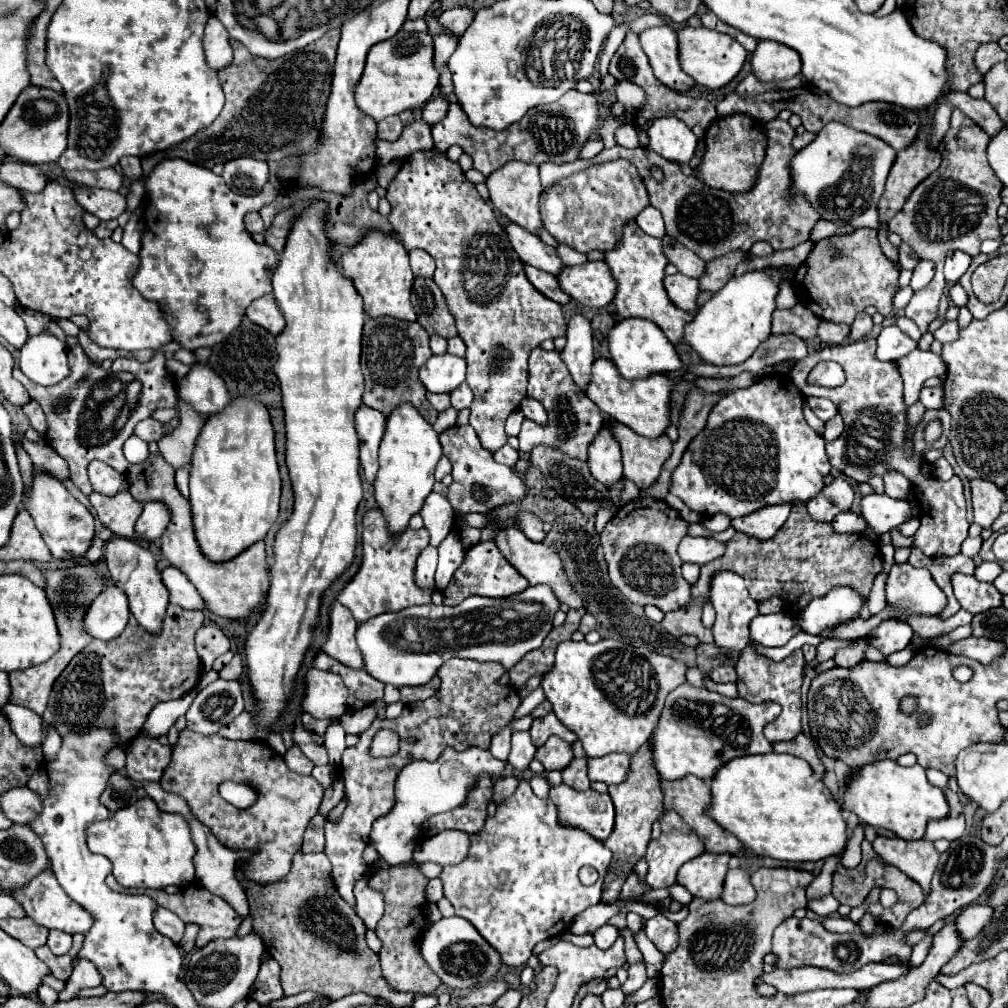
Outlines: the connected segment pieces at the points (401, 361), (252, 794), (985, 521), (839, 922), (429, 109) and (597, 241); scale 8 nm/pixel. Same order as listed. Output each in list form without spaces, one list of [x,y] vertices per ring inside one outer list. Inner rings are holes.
[[[367,318],[363,326],[363,350],[361,350],[361,372],[365,378],[363,404],[389,416],[399,404],[413,404],[421,416],[435,424],[437,412],[425,398],[425,386],[421,384],[417,372],[433,356],[429,348],[429,334],[419,322],[403,322],[393,318]]]
[[[221,782],[219,794],[235,808],[249,808],[257,800],[257,790],[247,782]]]
[[[973,480],[971,482],[971,502],[973,502],[973,514],[975,522],[981,528],[989,528],[995,518],[1001,514],[1001,506],[1005,502],[1005,494],[995,484],[989,484],[989,480]]]
[[[827,916],[821,924],[823,924],[823,928],[829,930],[829,932],[851,932],[851,930],[861,932],[861,928],[859,928],[857,924],[853,924],[851,920],[845,920],[845,918],[841,918],[841,916]]]
[[[437,96],[433,102],[427,102],[423,108],[423,120],[433,126],[445,118],[445,112],[449,108],[449,102],[443,96]]]
[[[611,160],[593,164],[553,186],[543,190],[539,208],[543,226],[561,244],[571,246],[577,252],[607,252],[617,246],[623,234],[623,226],[637,218],[637,214],[649,206],[649,194],[637,168],[627,160]]]

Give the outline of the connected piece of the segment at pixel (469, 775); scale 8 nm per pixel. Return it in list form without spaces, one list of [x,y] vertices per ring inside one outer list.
[[[447,748],[441,760],[435,760],[435,762],[415,760],[407,764],[397,776],[397,784],[395,784],[397,804],[393,812],[389,812],[389,816],[377,818],[373,822],[371,844],[381,854],[381,858],[391,866],[409,862],[419,842],[421,824],[429,816],[439,812],[449,812],[461,806],[465,802],[467,790],[475,784],[481,772],[487,772],[489,776],[495,778],[495,776],[501,776],[503,770],[505,770],[505,762],[493,758],[489,750],[481,750],[481,748],[467,748],[465,752],[453,752],[453,748]]]

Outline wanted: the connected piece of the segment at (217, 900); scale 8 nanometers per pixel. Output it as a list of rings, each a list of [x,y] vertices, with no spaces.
[[[191,882],[189,886],[181,888],[177,894],[167,894],[165,890],[153,890],[153,892],[155,892],[153,898],[155,898],[155,902],[159,906],[165,906],[171,912],[175,912],[185,924],[197,924],[199,926],[199,936],[195,940],[197,948],[207,946],[211,940],[217,940],[217,938],[231,938],[231,936],[235,936],[235,932],[237,932],[237,928],[241,924],[241,918],[237,916],[237,912],[221,896],[211,894],[199,882]]]

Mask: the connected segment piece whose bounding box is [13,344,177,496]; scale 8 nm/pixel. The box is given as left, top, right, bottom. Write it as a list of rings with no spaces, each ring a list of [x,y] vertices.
[[[77,344],[69,348],[71,374],[61,384],[39,386],[31,382],[19,368],[13,370],[13,376],[25,386],[29,396],[43,408],[47,416],[47,434],[45,442],[69,464],[73,484],[83,492],[91,494],[93,488],[87,480],[87,466],[93,460],[101,460],[125,472],[129,462],[123,456],[123,444],[133,434],[135,426],[149,418],[157,408],[175,408],[177,392],[171,374],[165,370],[165,354],[155,352],[149,362],[139,362],[135,358],[117,358],[109,370],[103,370],[99,364],[93,364],[83,348]]]

